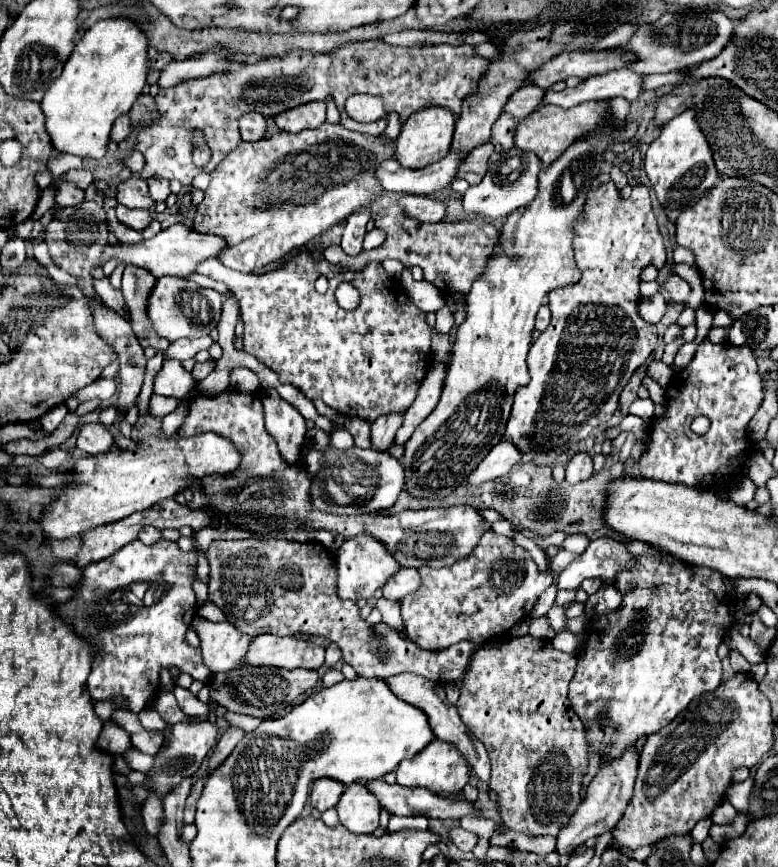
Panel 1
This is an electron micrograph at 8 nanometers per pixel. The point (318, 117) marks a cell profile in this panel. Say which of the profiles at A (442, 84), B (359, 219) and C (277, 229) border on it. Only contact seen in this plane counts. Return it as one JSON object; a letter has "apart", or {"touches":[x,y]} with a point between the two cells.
{"A":{"touches":[299,105]},"B":"apart","C":{"touches":[301,129]}}

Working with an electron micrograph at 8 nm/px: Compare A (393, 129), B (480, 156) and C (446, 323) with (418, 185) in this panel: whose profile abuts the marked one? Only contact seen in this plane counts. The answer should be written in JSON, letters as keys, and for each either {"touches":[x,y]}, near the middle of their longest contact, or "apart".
{"A":"apart","B":{"touches":[459,166]},"C":"apart"}

